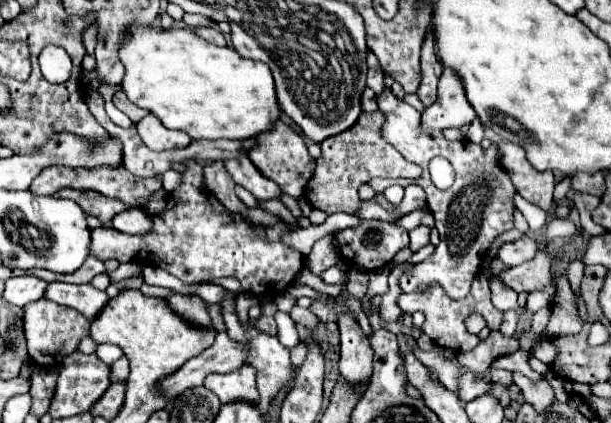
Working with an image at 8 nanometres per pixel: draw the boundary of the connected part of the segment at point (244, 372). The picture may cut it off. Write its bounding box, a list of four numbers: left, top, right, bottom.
[204,366,258,404]

